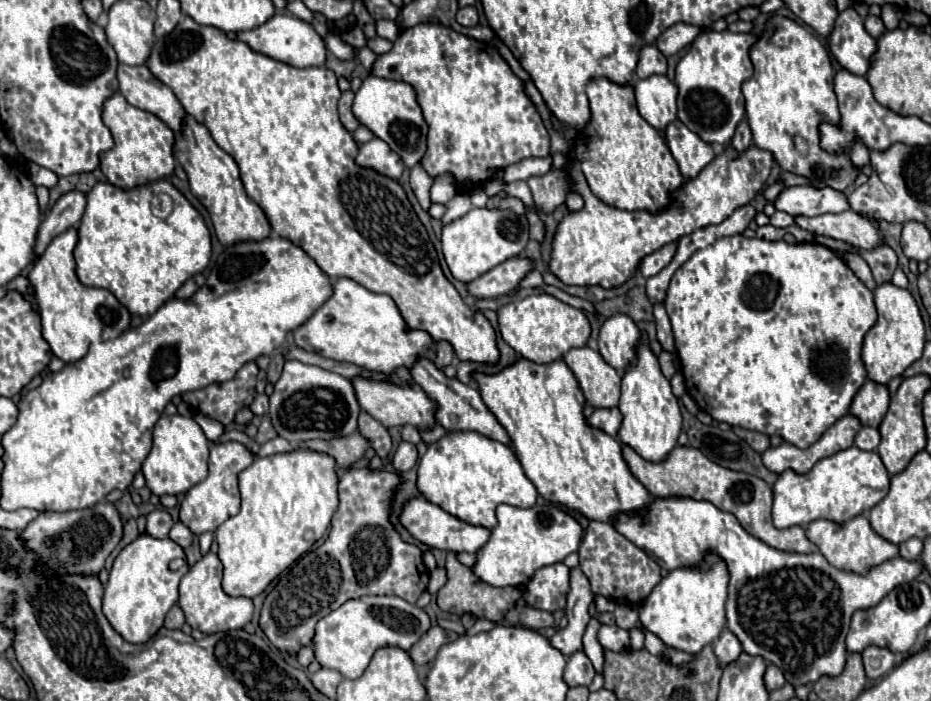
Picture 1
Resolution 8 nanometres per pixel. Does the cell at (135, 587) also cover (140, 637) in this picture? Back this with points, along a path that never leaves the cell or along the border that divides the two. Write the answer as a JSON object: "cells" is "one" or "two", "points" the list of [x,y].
{"cells":"one","points":[[147,607],[141,622]]}

